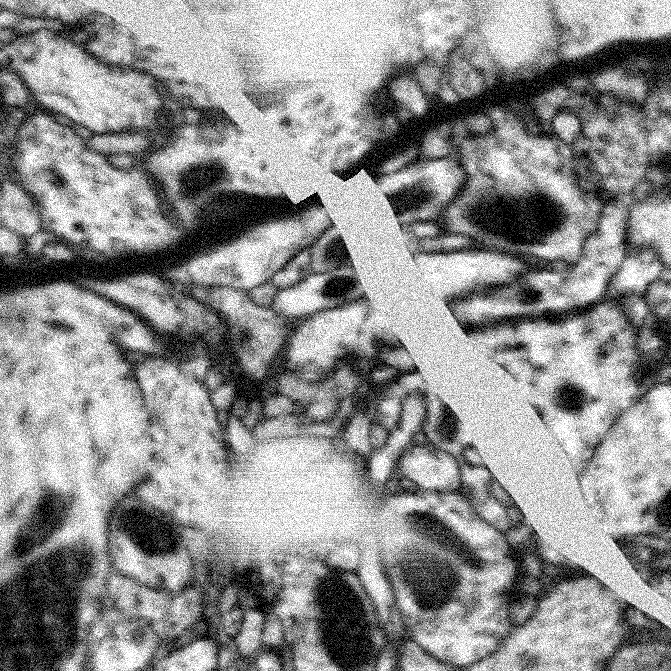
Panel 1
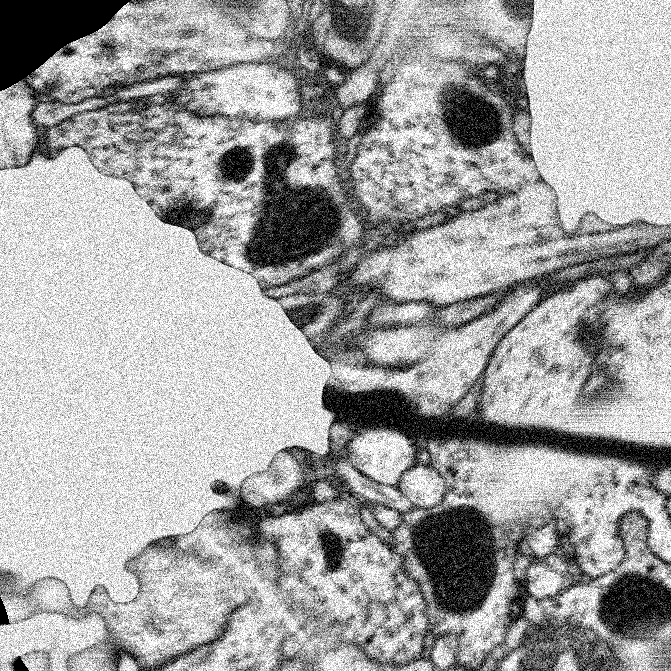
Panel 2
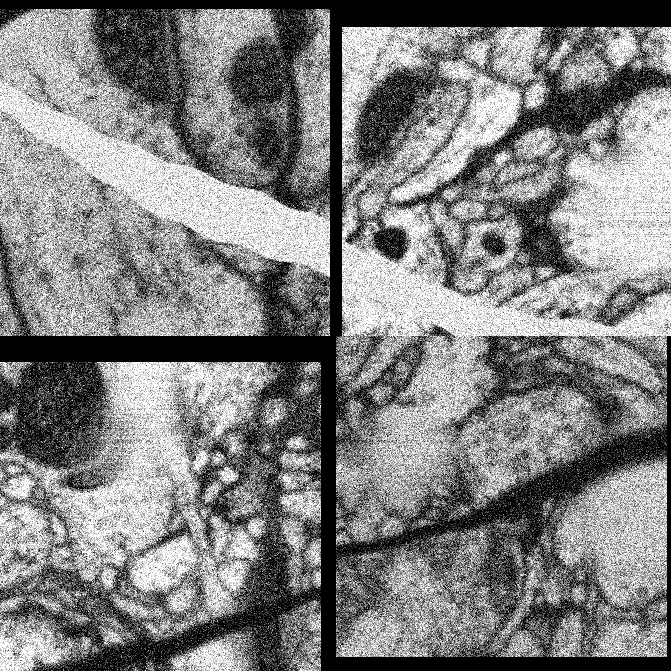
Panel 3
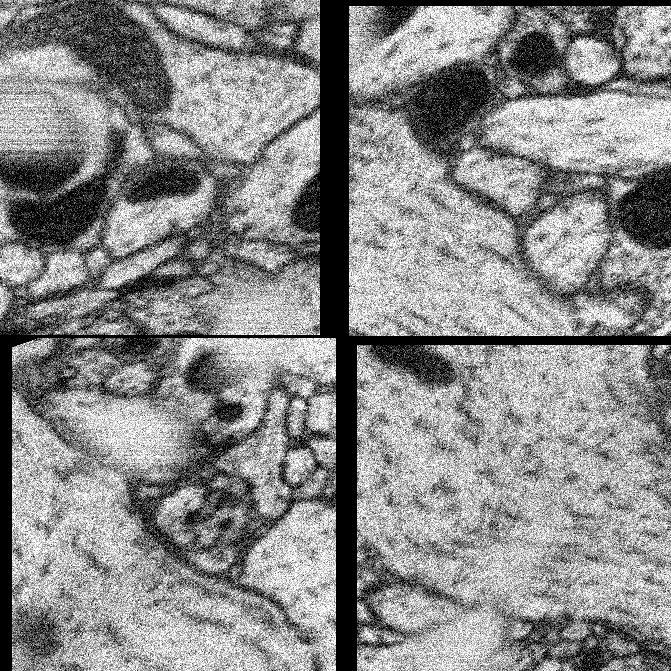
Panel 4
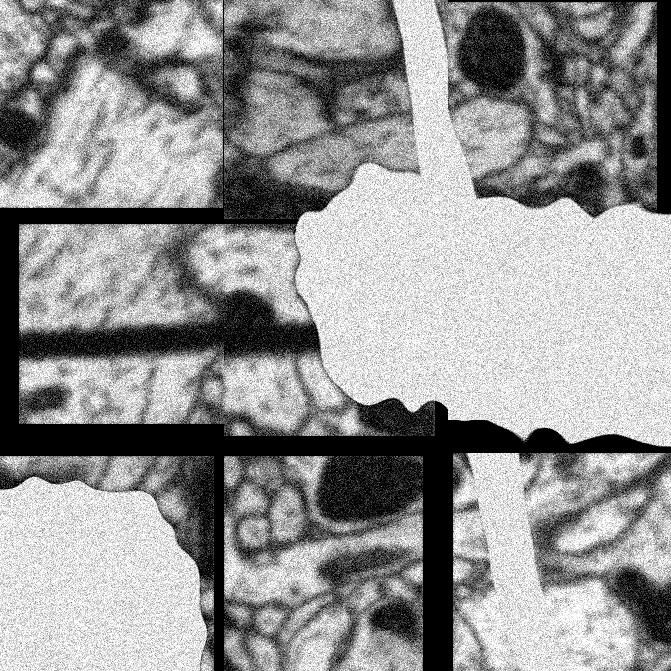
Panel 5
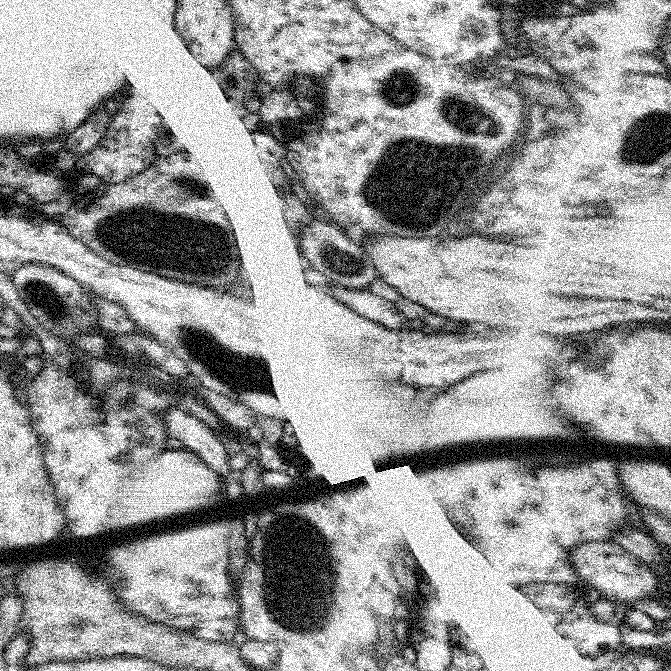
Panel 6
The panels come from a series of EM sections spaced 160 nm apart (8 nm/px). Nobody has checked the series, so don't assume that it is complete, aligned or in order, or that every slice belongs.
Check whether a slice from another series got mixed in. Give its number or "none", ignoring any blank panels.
3

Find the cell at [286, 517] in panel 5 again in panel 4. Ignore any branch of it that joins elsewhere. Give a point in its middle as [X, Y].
[329, 454]

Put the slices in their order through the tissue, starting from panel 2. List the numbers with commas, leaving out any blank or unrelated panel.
2, 6, 1, 5, 4

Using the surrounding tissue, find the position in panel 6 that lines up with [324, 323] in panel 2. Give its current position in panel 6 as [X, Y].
[378, 281]

